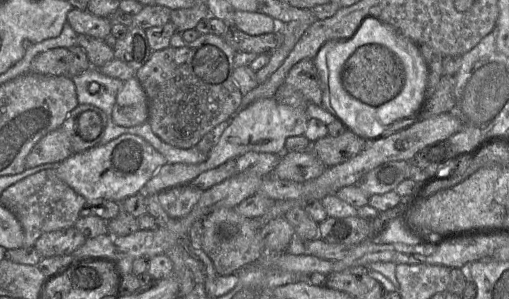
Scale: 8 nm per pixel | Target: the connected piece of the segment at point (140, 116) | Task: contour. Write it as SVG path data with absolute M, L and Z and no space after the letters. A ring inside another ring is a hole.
M135 76L124 81L116 96L112 117L115 124L124 127L134 127L147 122L147 96Z

